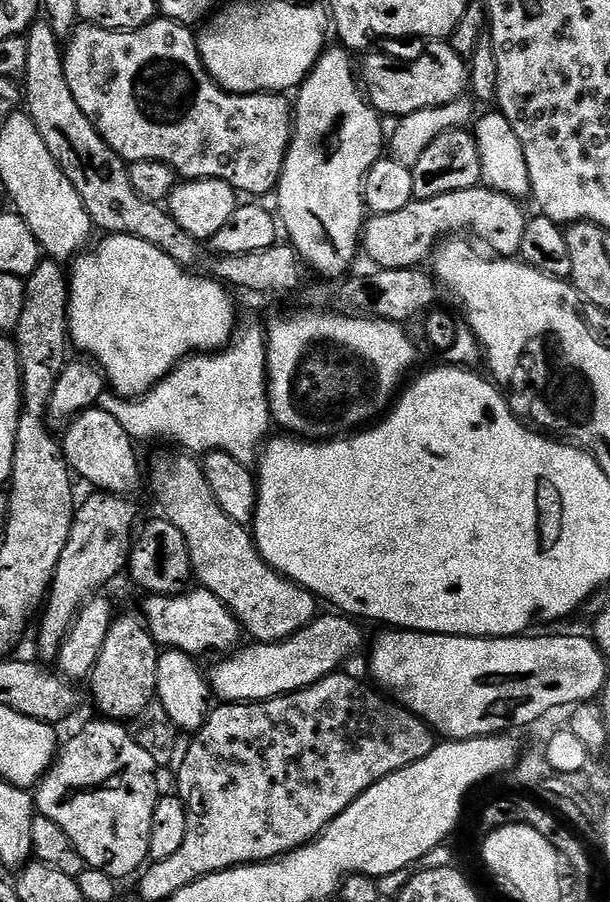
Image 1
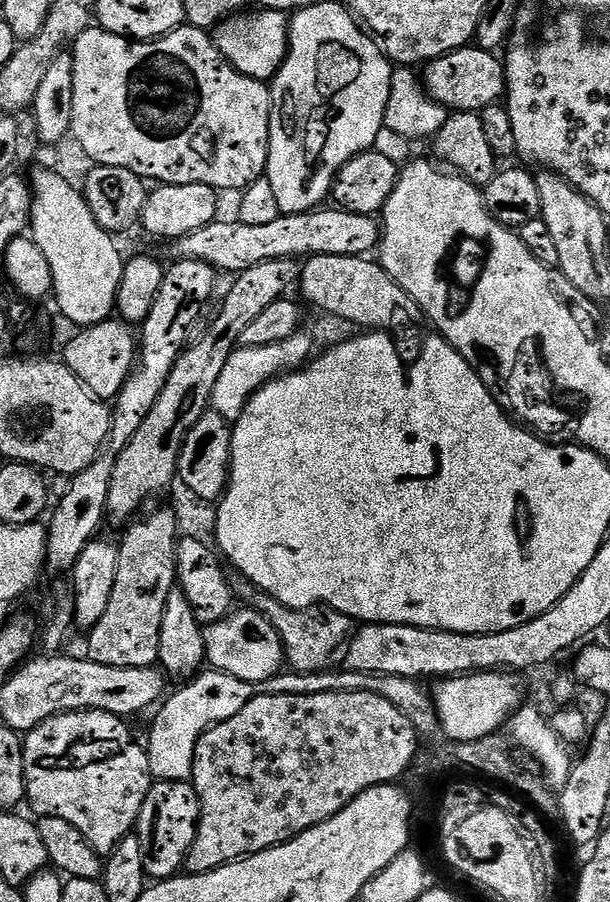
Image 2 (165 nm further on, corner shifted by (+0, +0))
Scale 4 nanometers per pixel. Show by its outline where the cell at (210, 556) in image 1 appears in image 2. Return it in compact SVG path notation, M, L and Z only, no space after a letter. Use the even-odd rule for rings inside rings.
M240 578L235 581L234 592L241 601L247 602L257 612L261 612L272 623L274 630L278 630L278 636L282 638L284 658L287 667L296 674L309 672L323 672L329 667L332 655L339 653L347 645L354 632L352 617L335 612L333 608L288 608L279 604L272 596L267 596L247 580Z

